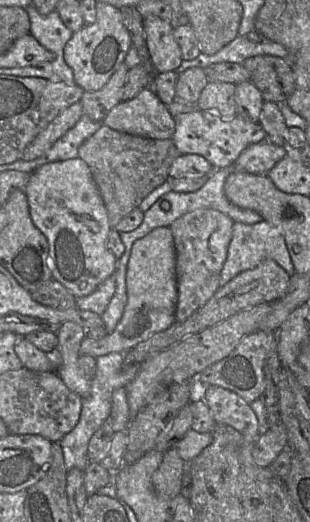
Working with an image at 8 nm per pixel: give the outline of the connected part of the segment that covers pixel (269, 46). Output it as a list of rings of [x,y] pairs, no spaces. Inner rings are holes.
[[[237,35],[230,43],[213,55],[200,53],[194,59],[183,60],[176,72],[181,73],[191,67],[205,68],[220,62],[243,63],[246,59],[257,55],[272,55],[289,59],[286,48],[278,43],[269,40],[255,42],[250,41],[245,36]]]

